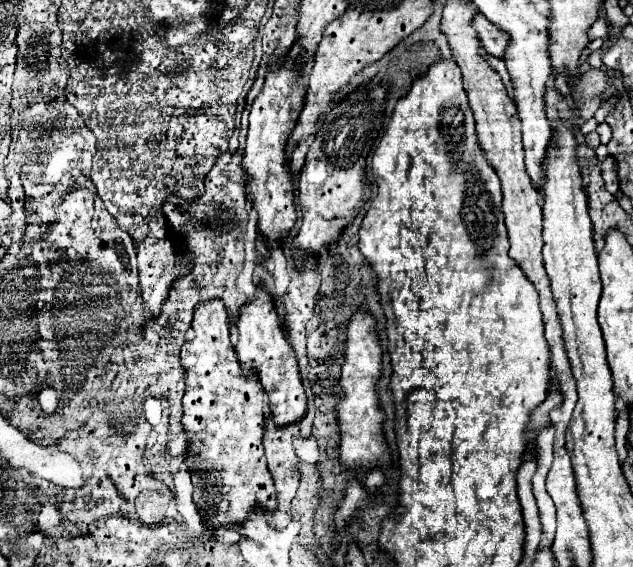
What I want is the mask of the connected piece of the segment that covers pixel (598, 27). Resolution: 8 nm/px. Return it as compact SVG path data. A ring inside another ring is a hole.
M600 16L600 20L596 20L592 24L592 28L590 28L588 34L590 34L590 40L594 40L594 38L606 38L608 36L608 20L604 16Z

